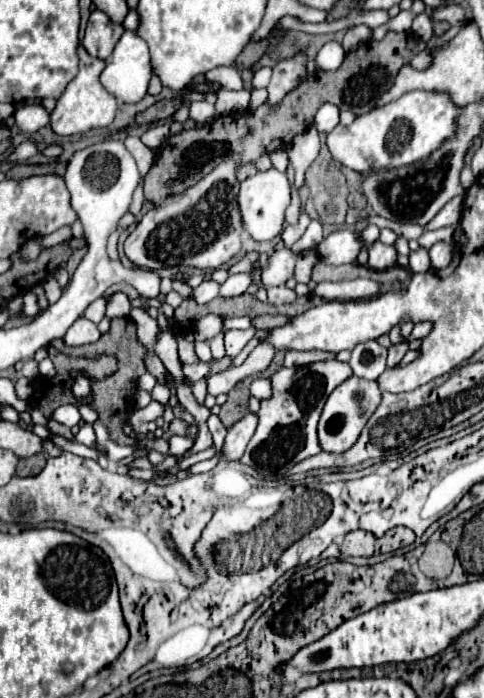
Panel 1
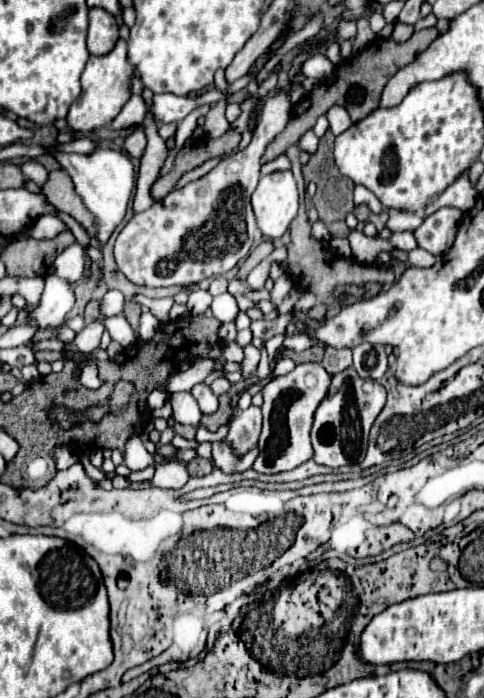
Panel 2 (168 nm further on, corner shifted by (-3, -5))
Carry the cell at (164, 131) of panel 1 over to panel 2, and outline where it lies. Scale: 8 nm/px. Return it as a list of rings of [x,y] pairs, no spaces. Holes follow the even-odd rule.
[[[141,127],[125,139],[125,151],[134,158],[141,158],[147,144],[146,136]]]

